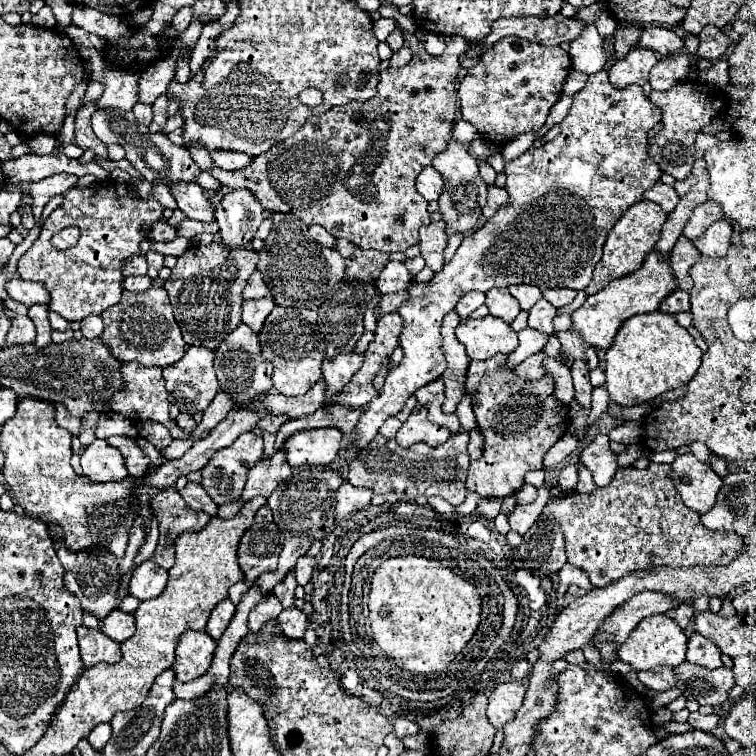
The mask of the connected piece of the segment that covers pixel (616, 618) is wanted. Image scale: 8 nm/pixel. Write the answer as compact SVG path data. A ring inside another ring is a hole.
M640 592L638 596L632 596L628 602L618 606L608 616L608 620L604 620L604 624L600 624L596 636L592 638L592 644L600 642L600 640L612 640L612 642L616 640L618 644L622 644L640 620L654 616L654 614L666 614L666 612L678 608L680 604L682 604L682 600L674 598L672 594Z

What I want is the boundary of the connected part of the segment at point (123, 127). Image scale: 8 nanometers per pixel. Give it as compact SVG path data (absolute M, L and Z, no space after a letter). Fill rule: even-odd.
M116 108L96 110L92 116L92 128L94 128L94 134L102 142L122 144L126 150L126 160L151 183L155 181L168 186L168 184L178 184L178 182L194 182L196 176L200 174L200 168L196 166L196 162L192 160L190 152L184 146L172 144L166 138L166 134L150 134L148 126L138 124L132 112L124 112Z

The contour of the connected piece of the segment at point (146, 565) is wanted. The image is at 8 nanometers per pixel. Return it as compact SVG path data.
M146 560L134 568L128 594L138 600L150 600L150 598L156 598L164 590L166 582L168 582L168 572L156 566L152 560Z

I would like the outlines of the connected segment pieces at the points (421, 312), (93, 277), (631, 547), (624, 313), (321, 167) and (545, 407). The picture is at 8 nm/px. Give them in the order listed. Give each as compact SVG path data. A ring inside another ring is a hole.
M600 70L596 74L590 74L586 86L574 94L572 108L562 120L560 134L538 148L528 148L518 160L506 164L504 172L510 200L480 230L464 236L454 258L444 264L440 274L434 274L428 284L414 282L410 286L408 300L398 310L404 320L404 328L400 334L404 358L396 368L388 372L380 394L364 406L360 420L352 430L352 444L356 448L364 448L378 434L382 422L390 416L396 416L418 388L442 376L446 362L442 356L440 324L446 312L454 310L462 294L470 290L488 292L494 286L508 288L508 284L532 284L538 286L542 292L550 288L586 290L592 280L592 272L602 258L606 234L634 202L642 200L644 190L648 190L662 176L658 164L648 156L648 130L654 128L660 118L662 110L642 94L640 86L632 84L618 90L610 84L608 72Z
M108 178L104 182L96 182L96 184L86 186L86 188L76 186L64 194L64 202L48 216L48 220L42 226L38 240L20 258L18 274L24 280L44 284L52 296L50 310L58 312L68 322L80 322L82 318L86 318L90 314L102 314L106 308L120 302L120 296L124 290L122 288L122 282L124 282L122 270L124 270L126 262L130 262L134 256L140 256L140 242L148 238L144 228L152 228L164 216L164 210L166 208L154 198L154 192L150 192L148 198L134 198L128 184L114 182L112 178ZM66 226L78 226L82 234L80 234L80 240L74 248L58 252L50 244L50 236L52 236L52 232L58 232Z
M650 464L644 470L634 466L618 468L606 488L596 488L596 492L590 492L588 496L582 496L580 492L568 492L560 498L550 498L540 514L540 520L548 518L556 520L564 532L568 562L584 570L590 582L598 588L608 586L634 570L654 566L726 566L744 548L740 534L708 530L702 526L698 512L692 512L688 506L684 506L670 480L670 464Z
M650 252L646 256L644 264L640 266L640 270L636 270L624 278L616 278L598 294L588 296L586 302L576 312L572 312L572 328L576 334L580 334L584 338L584 342L594 346L596 350L606 350L606 348L610 348L610 344L624 320L628 320L630 316L636 316L636 314L658 310L658 304L676 286L678 286L678 282L670 274L668 260L662 260L656 252Z
M450 36L448 38L446 52L440 58L428 56L419 43L412 44L410 47L414 47L414 53L412 59L406 66L402 66L402 68L386 68L386 70L380 72L378 92L376 92L376 96L372 100L366 100L366 102L354 102L352 100L350 104L342 104L342 106L330 108L328 112L324 112L320 116L310 116L310 120L292 138L288 138L284 142L278 142L268 152L252 158L252 164L250 166L246 166L242 170L236 170L236 172L224 172L218 166L214 166L210 170L210 174L214 178L218 178L222 182L222 186L228 186L228 188L246 188L246 190L254 192L264 210L270 210L270 212L292 212L304 224L308 224L308 226L310 224L320 224L334 238L346 238L348 242L358 244L358 248L362 248L362 250L374 248L374 250L382 250L382 252L388 252L390 254L390 252L404 252L410 246L418 244L418 228L430 222L430 214L426 210L426 204L428 202L416 190L416 176L420 174L420 170L424 166L430 166L432 164L432 160L434 160L436 154L440 154L440 152L446 150L448 140L452 138L452 122L454 122L454 114L456 114L456 88L454 88L454 80L458 76L458 64L460 64L458 62L458 56L468 50L468 40L464 40L460 36Z
M506 358L470 360L468 374L466 374L466 390L472 394L476 422L484 436L484 454L480 460L470 462L466 488L470 492L480 494L482 498L504 498L518 492L520 486L524 484L524 474L528 470L544 468L542 456L570 426L568 406L560 404L554 398L554 380L550 376L544 376L542 380L534 380L534 382L524 382L520 378L516 380L512 370L506 370L504 364L506 364Z

